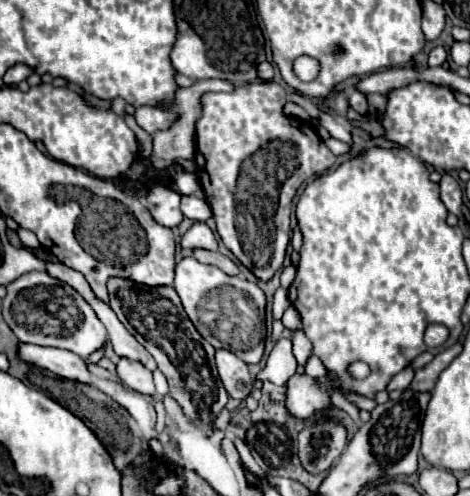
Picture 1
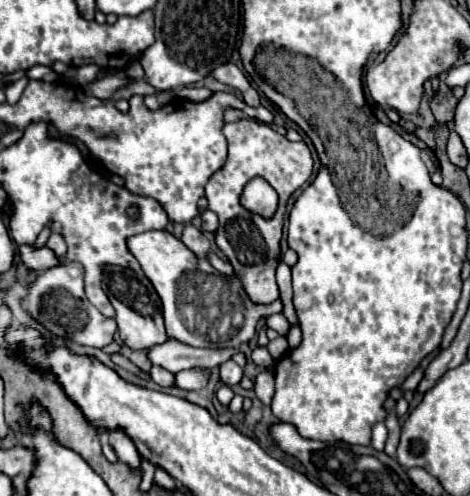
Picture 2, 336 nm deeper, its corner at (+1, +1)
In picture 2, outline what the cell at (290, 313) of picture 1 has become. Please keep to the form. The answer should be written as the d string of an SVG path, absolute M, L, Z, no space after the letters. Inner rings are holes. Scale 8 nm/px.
M282 313L270 315L270 317L266 319L266 323L268 323L268 327L270 327L270 329L278 331L278 335L280 335L280 337L286 337L286 331L290 329L290 325L288 325L288 321L286 321L286 317L284 317Z

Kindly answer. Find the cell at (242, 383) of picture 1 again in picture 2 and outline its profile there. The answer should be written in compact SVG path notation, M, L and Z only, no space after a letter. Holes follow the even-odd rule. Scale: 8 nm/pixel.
M226 361L220 365L220 379L224 385L238 385L242 379L242 367L236 361Z

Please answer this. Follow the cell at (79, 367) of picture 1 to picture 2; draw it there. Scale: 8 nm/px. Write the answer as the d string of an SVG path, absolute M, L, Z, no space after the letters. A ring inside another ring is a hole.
M116 429L116 431L108 431L106 435L108 435L108 443L110 443L110 447L112 447L114 453L118 455L118 461L126 463L130 469L142 471L142 467L140 467L142 457L140 457L140 453L136 451L132 439L130 439L128 435L124 435L120 429Z

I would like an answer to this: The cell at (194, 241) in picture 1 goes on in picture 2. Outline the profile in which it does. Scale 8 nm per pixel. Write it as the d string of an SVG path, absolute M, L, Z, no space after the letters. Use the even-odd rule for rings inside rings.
M206 209L200 217L202 217L202 229L204 231L214 233L218 229L218 217L216 217L216 213L212 213L210 209Z

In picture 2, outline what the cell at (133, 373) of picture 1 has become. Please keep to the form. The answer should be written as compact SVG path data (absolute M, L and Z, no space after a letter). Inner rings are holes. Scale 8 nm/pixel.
M152 365L150 377L152 377L152 381L158 383L160 387L174 387L174 373L168 373L166 369L160 369L158 365Z

